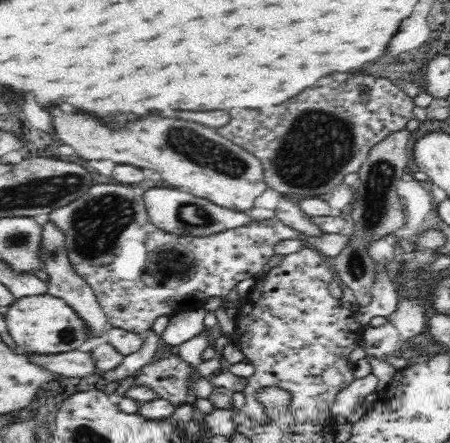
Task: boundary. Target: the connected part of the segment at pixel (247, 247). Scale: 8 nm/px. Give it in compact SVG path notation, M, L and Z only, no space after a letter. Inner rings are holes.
M96 184L76 200L49 212L45 220L50 221L63 234L70 266L93 288L110 324L136 334L151 330L159 316L195 310L210 296L224 300L238 282L260 273L262 266L274 254L276 244L282 240L303 240L326 258L338 256L352 240L351 235L341 232L304 235L276 219L254 219L250 224L212 236L176 236L154 226L147 213L143 195L136 194L136 190L130 186L120 184Z

